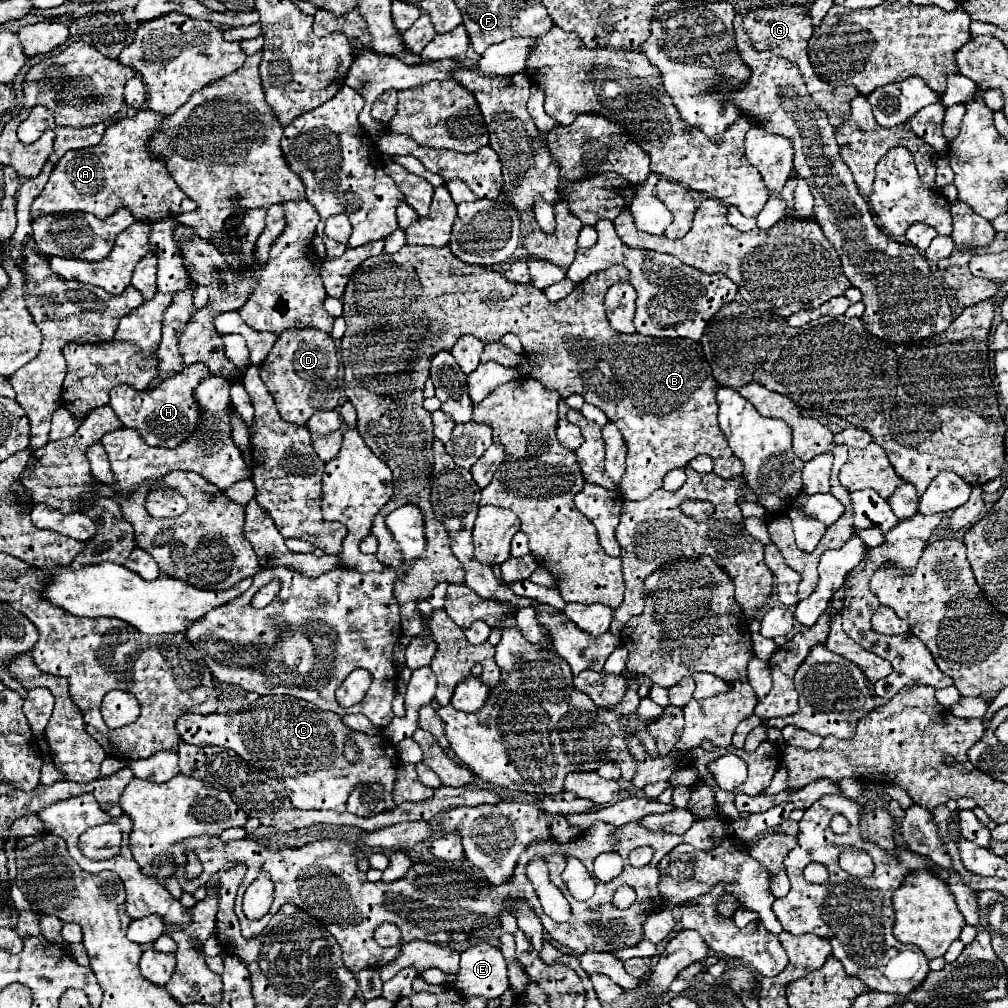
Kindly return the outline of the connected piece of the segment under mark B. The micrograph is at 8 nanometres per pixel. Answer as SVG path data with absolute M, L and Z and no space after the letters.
M403 245L397 253L387 253L387 263L361 263L353 271L343 301L343 319L347 331L341 339L341 359L345 367L343 389L347 399L357 409L357 431L371 447L371 451L385 461L393 471L393 497L383 505L375 515L371 533L379 541L375 557L383 565L399 565L399 551L385 527L385 517L397 505L413 503L421 510L424 517L427 549L423 557L405 573L395 585L395 597L401 607L401 629L405 637L417 637L425 625L423 615L419 613L419 601L427 599L431 589L441 581L463 583L463 567L457 557L451 553L449 537L441 521L437 521L429 503L431 489L431 445L433 445L433 425L431 413L423 409L423 385L429 377L431 359L441 349L451 349L459 335L471 333L483 343L499 341L505 333L513 333L521 339L525 357L529 361L527 377L539 381L545 389L557 391L561 399L567 399L573 393L579 393L587 403L599 407L611 423L623 433L627 443L627 471L621 481L621 495L629 501L643 501L655 489L661 487L663 477L669 469L685 467L697 455L709 455L715 463L715 475L731 479L741 475L743 463L727 445L725 435L717 425L717 401L715 389L717 381L711 375L707 359L699 343L691 339L665 339L665 337L645 337L639 333L617 333L611 329L603 309L605 289L615 281L627 281L627 269L613 265L603 273L593 273L585 281L575 285L575 291L561 301L549 301L543 289L533 285L513 283L503 277L503 273L493 271L483 265L467 265L457 255L451 253L447 245L443 247L423 247L423 245Z

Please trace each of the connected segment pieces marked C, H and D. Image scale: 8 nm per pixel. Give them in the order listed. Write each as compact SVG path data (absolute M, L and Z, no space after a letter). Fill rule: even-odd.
M267 695L267 697L259 697L255 703L249 703L245 711L233 713L233 715L229 715L229 713L209 713L209 715L183 713L181 717L177 717L175 727L177 727L177 733L181 735L181 739L187 743L193 743L199 747L221 745L221 747L233 749L245 761L253 763L255 769L259 769L265 775L283 783L293 807L297 807L297 809L331 809L331 811L343 813L351 789L357 783L365 783L365 781L375 781L375 783L383 785L383 789L385 789L385 811L396 806L393 801L393 786L397 771L397 749L395 749L395 745L391 745L389 741L385 741L379 735L355 733L353 729L349 729L341 723L339 715L329 713L329 711L321 711L303 699L297 699L291 695L287 695L287 697ZM349 739L355 739L361 745L359 747L361 759L357 763L347 763L343 757L343 747Z
M193 363L181 373L175 373L173 377L167 377L161 381L161 385L145 391L137 391L129 385L119 385L111 389L111 407L123 427L133 427L139 431L143 441L147 445L155 447L179 447L183 441L191 437L191 433L201 425L201 419L205 411L195 401L195 387L201 383L201 379L209 377L209 367L205 363Z
M313 327L283 331L259 369L261 379L267 391L273 395L279 415L285 421L305 425L315 411L335 409L339 405L339 359L335 343L325 331Z

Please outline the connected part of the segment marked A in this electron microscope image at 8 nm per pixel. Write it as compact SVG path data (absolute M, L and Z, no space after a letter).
M139 109L135 117L123 117L115 125L109 125L99 145L67 151L55 165L41 195L35 197L31 217L37 219L39 215L61 211L87 211L107 217L119 207L129 207L137 221L149 223L195 209L195 203L175 185L167 169L163 169L163 161L155 161L145 149L151 129L157 129L161 119L151 109Z

